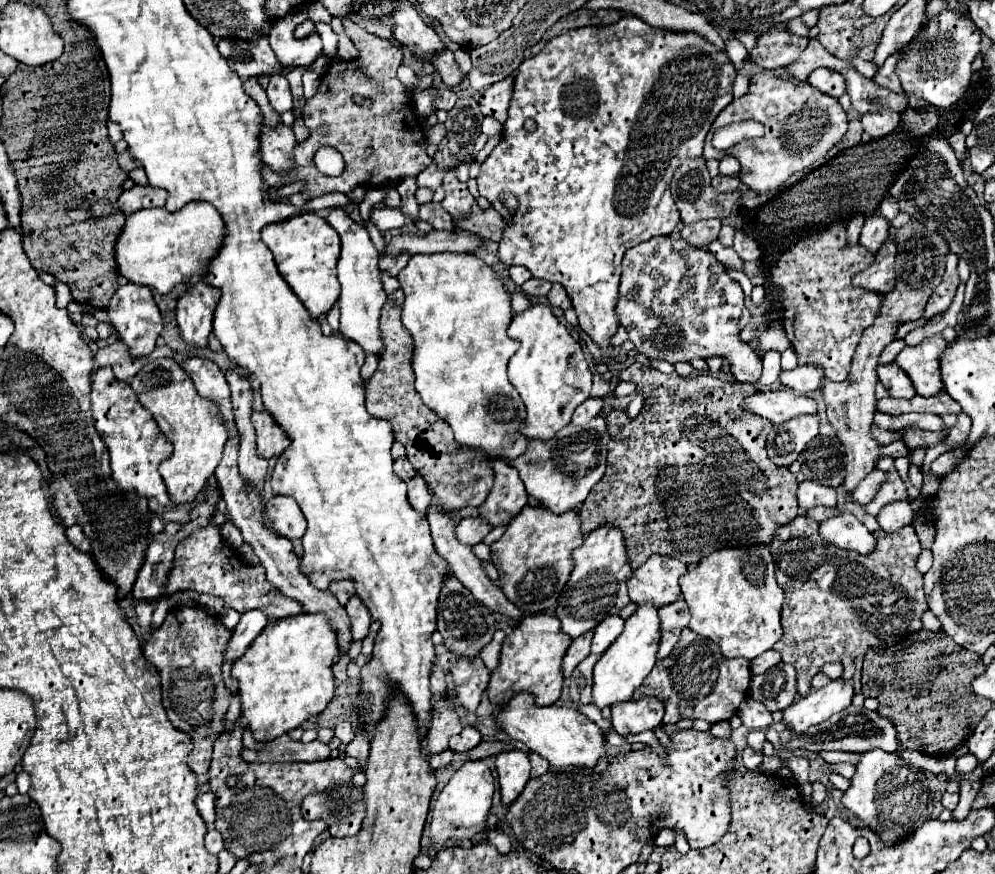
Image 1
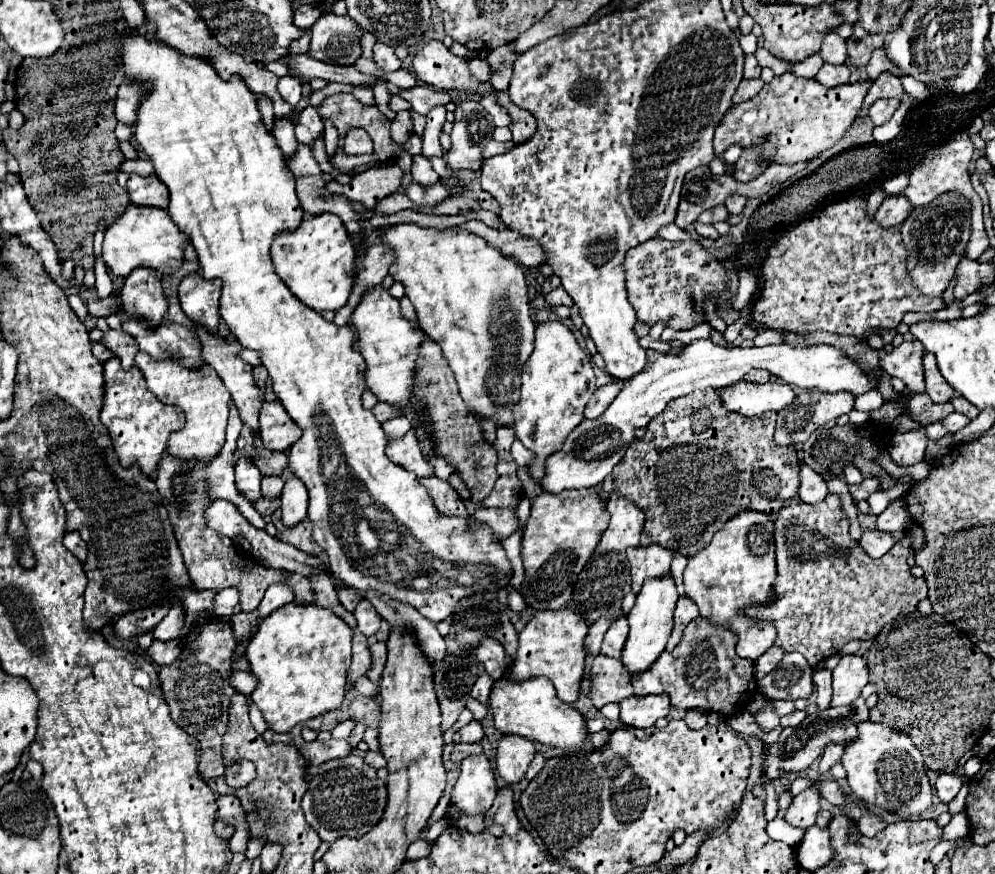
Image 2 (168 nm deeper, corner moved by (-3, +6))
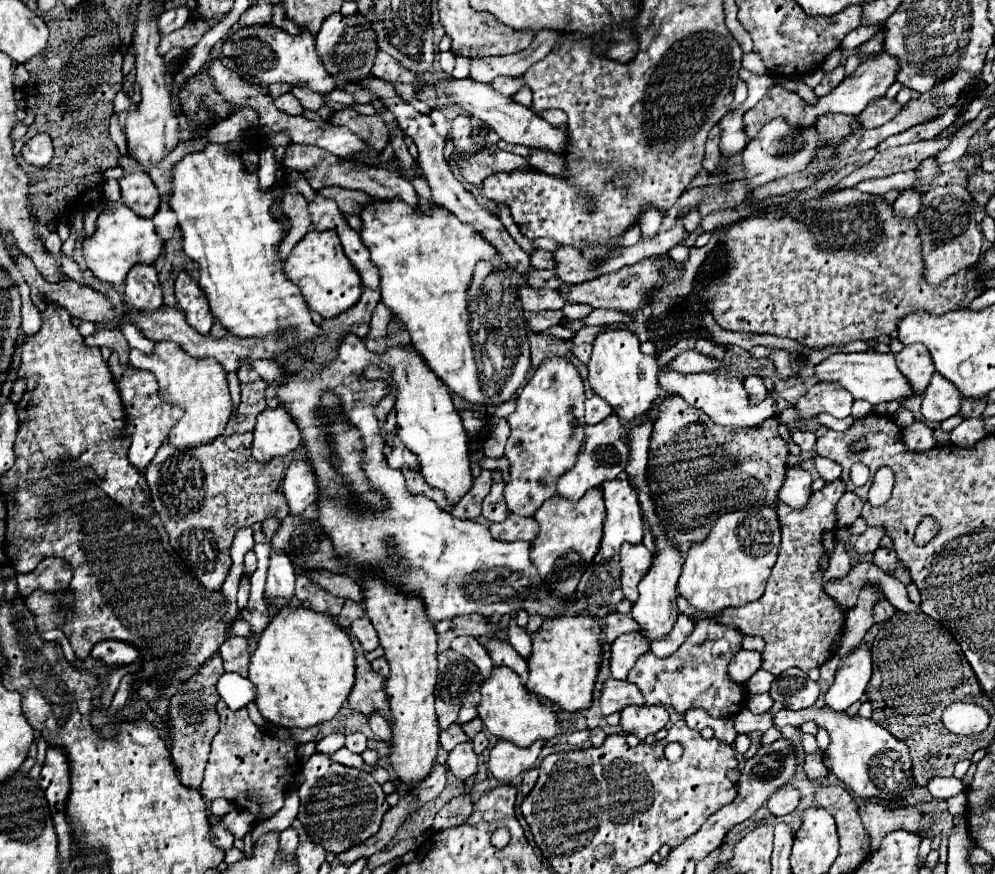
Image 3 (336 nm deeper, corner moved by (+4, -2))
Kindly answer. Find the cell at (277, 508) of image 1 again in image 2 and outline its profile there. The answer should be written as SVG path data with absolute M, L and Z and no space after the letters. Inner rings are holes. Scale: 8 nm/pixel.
M295 476L287 478L283 486L281 512L283 512L281 520L287 528L297 526L307 518L307 488L303 488L303 482L295 480Z

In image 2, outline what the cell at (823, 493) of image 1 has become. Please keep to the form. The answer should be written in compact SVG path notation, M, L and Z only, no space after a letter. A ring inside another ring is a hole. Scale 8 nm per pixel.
M801 464L801 488L799 488L799 498L805 504L819 504L825 496L829 494L825 480L813 472L807 464Z

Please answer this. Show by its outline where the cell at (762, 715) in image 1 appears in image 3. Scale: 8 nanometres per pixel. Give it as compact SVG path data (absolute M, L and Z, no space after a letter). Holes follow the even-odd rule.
M812 706L800 712L792 710L780 710L772 716L774 726L786 726L786 724L802 724L802 720L812 720L820 728L824 728L830 734L830 746L824 752L824 764L826 768L840 778L858 798L882 798L890 802L908 800L912 794L912 764L908 756L908 746L902 740L896 740L892 734L888 734L880 724L868 718L860 718L858 714L848 716L846 712L836 712L832 708Z

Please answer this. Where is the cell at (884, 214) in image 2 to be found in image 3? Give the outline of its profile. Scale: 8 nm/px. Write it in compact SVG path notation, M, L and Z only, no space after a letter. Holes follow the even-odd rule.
M916 188L902 190L900 196L898 196L898 200L892 204L896 216L908 216L908 218L914 218L914 216L918 214L918 210L920 210L920 204L922 204L920 196L922 196L922 192L918 192Z

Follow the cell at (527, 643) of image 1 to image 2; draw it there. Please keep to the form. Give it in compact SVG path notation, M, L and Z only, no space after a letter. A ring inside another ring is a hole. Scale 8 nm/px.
M559 608L559 610L545 610L537 612L529 624L519 632L519 646L517 656L507 672L509 680L529 680L535 676L545 676L553 682L557 690L557 698L561 702L573 704L579 694L579 682L583 676L583 640L587 636L587 624L577 610Z

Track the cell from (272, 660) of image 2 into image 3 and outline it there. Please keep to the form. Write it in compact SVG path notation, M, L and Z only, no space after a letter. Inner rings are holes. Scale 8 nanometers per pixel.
M284 606L270 620L250 658L256 706L266 720L284 728L312 728L332 720L354 688L354 646L332 616L304 606Z

